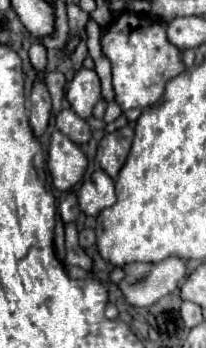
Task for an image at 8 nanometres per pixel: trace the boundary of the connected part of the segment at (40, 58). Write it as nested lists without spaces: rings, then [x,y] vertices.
[[[34,42],[30,48],[30,60],[34,64],[34,68],[38,70],[38,74],[42,76],[44,68],[46,68],[46,48],[40,42]]]

